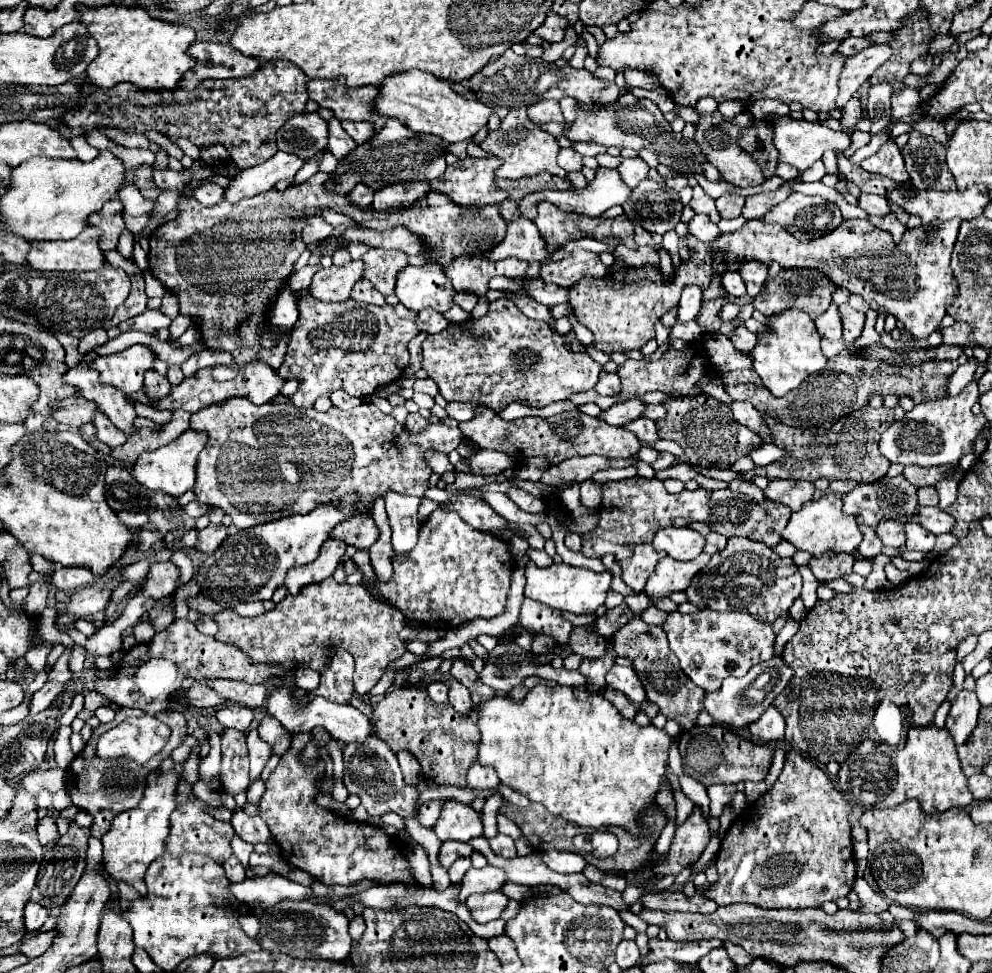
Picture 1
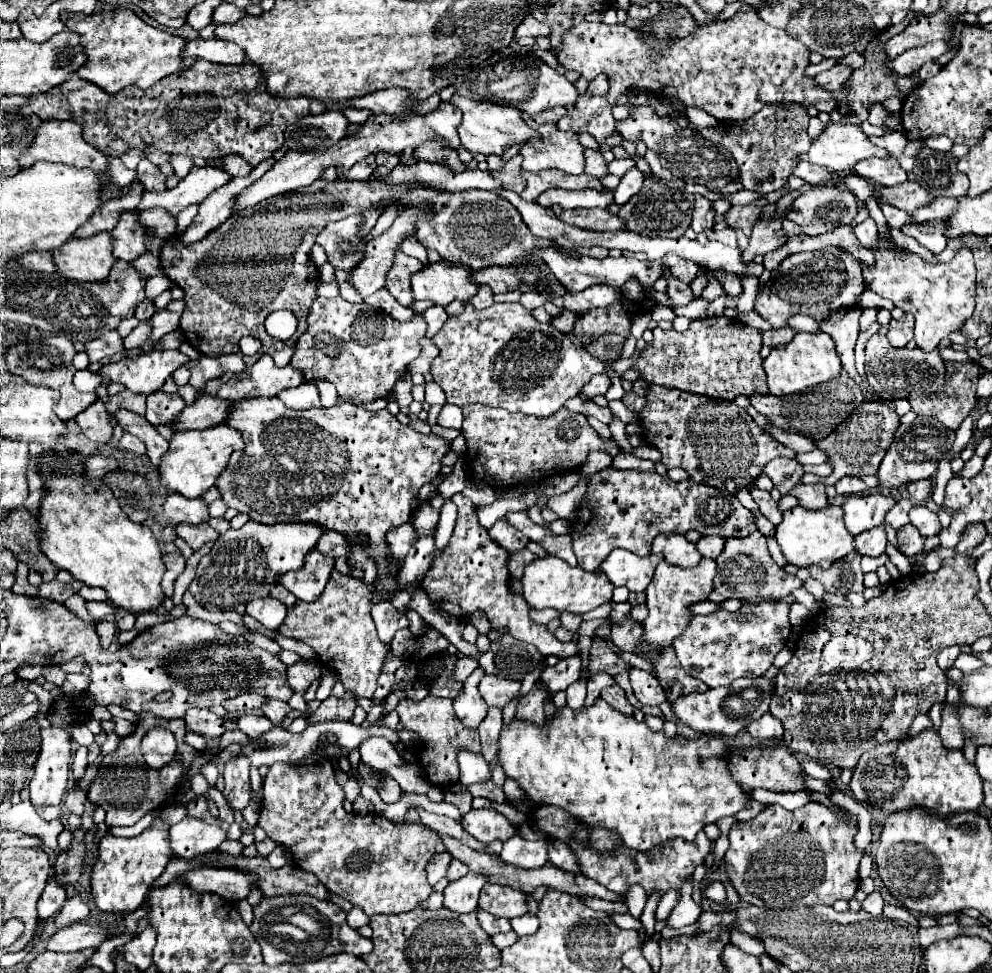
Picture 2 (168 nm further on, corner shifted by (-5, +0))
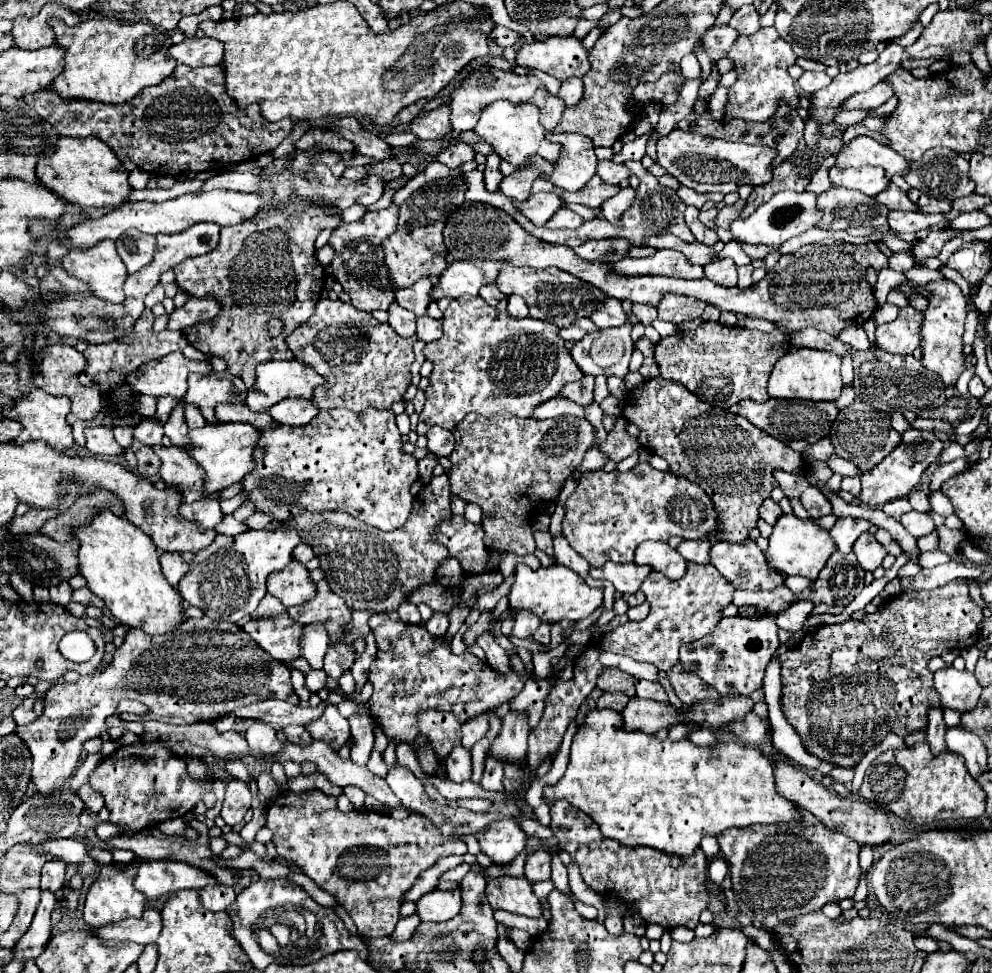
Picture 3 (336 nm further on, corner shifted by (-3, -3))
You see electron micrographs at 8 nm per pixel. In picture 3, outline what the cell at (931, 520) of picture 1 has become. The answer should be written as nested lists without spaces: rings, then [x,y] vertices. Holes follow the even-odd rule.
[[[908,512],[900,518],[900,524],[906,528],[906,532],[910,532],[914,538],[922,538],[930,532],[934,532],[934,520],[930,518],[930,514],[922,514],[922,512]]]

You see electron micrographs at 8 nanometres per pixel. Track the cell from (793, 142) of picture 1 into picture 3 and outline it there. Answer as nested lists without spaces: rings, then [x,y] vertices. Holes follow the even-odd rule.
[[[856,136],[844,150],[838,154],[840,168],[862,168],[862,166],[880,166],[884,168],[884,176],[892,180],[892,176],[906,176],[910,162],[894,152],[888,146],[882,146],[870,136]]]

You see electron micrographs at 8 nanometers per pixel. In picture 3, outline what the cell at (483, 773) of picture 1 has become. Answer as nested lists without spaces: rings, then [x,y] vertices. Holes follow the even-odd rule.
[[[464,746],[452,748],[452,754],[446,758],[444,770],[446,770],[446,776],[448,776],[452,782],[470,780],[470,776],[472,776],[470,752],[468,752]]]

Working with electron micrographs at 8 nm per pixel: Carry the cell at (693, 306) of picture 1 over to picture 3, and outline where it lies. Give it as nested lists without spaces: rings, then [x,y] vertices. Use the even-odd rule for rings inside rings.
[[[658,250],[654,256],[648,258],[624,258],[614,264],[618,274],[640,276],[640,274],[660,274],[660,276],[674,276],[674,278],[702,278],[702,266],[692,264],[682,252],[678,250]]]

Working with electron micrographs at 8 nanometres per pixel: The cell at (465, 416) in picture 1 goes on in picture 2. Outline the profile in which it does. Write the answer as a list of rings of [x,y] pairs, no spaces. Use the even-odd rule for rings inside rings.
[[[448,403],[442,407],[442,411],[438,415],[438,423],[442,427],[452,427],[452,429],[460,429],[462,419],[464,419],[462,409],[460,407],[454,407],[454,405],[448,405]]]

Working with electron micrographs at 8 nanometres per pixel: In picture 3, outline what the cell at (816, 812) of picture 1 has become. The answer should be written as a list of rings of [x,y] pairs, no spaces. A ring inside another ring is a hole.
[[[808,810],[800,812],[802,822],[796,822],[788,830],[780,824],[756,824],[748,828],[728,828],[718,836],[722,856],[730,866],[732,886],[752,912],[792,920],[800,914],[820,910],[828,902],[852,898],[856,892],[860,846],[842,832],[828,830]]]

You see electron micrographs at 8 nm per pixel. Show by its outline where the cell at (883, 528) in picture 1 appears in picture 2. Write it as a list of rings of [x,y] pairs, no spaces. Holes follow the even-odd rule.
[[[900,499],[888,513],[886,513],[886,523],[894,529],[894,531],[900,531],[904,525],[910,523],[908,519],[908,513],[912,509],[912,503],[908,499]]]

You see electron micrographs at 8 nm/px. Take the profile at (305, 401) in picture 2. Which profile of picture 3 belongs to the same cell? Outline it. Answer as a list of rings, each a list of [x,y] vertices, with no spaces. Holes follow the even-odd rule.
[[[320,300],[316,304],[316,312],[310,318],[310,322],[298,326],[288,338],[286,344],[294,352],[296,360],[306,362],[314,368],[322,368],[322,362],[330,364],[344,364],[344,370],[340,376],[328,376],[326,384],[320,386],[314,392],[314,400],[294,400],[286,398],[284,402],[278,402],[272,406],[268,412],[272,414],[274,420],[280,424],[306,424],[318,410],[332,410],[332,408],[342,408],[352,410],[356,414],[364,412],[366,408],[390,408],[392,402],[402,400],[410,386],[410,364],[414,362],[414,352],[412,344],[414,338],[402,338],[398,336],[390,324],[380,324],[372,314],[356,310],[352,304],[344,304],[340,300]],[[346,342],[346,350],[340,354],[340,344]],[[312,406],[318,408],[314,408]]]

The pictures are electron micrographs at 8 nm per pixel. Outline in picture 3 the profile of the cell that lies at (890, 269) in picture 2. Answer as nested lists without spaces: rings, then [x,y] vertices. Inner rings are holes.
[[[942,280],[942,282],[934,282],[928,284],[924,288],[916,288],[918,294],[922,294],[922,290],[928,290],[932,296],[930,298],[930,308],[924,312],[924,324],[922,324],[922,364],[924,368],[936,372],[944,386],[954,386],[958,376],[966,370],[966,358],[964,358],[964,342],[962,342],[962,334],[964,334],[964,320],[966,320],[966,296],[962,294],[960,286],[954,284],[952,280]]]

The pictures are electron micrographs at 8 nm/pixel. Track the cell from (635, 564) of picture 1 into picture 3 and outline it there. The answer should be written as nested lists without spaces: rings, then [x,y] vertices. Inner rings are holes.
[[[606,562],[604,566],[600,566],[600,570],[602,570],[602,576],[614,584],[616,592],[622,592],[622,594],[636,594],[642,580],[652,572],[652,568],[636,566],[634,562],[630,564]]]

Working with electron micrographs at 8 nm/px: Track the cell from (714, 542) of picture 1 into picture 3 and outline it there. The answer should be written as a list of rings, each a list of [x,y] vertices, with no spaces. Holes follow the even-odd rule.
[[[682,540],[676,550],[682,554],[682,558],[686,562],[704,564],[704,562],[708,562],[710,546],[712,546],[712,542],[706,542],[706,540]]]

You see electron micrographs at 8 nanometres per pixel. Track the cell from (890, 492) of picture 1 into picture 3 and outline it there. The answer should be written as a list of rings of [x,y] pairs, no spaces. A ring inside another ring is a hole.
[[[838,518],[836,524],[832,526],[830,534],[832,540],[836,542],[836,548],[844,554],[852,552],[852,544],[858,540],[862,532],[868,530],[868,520],[856,520],[856,518]]]

